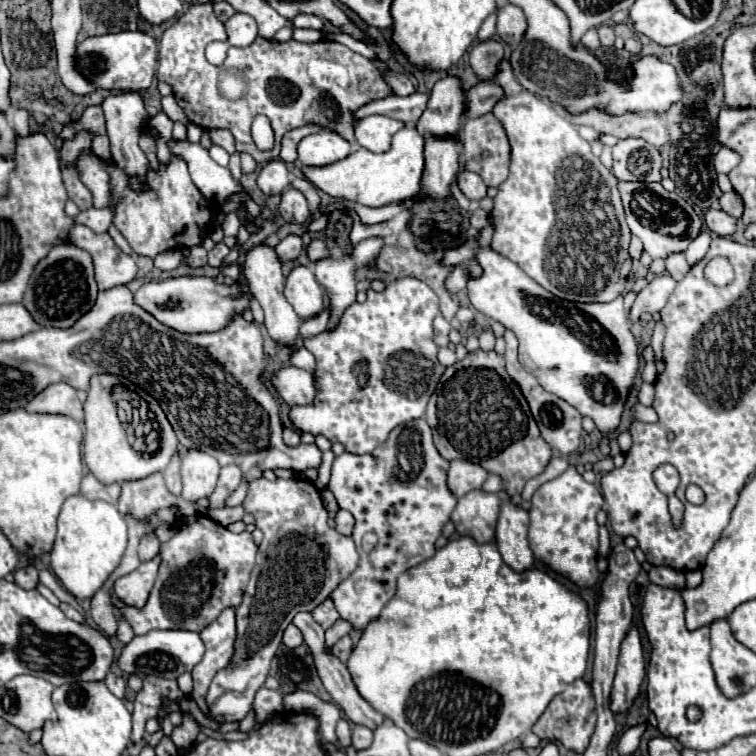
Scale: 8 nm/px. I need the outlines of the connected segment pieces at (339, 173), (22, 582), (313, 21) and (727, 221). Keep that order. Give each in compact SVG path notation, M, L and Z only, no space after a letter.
M404 126L392 138L392 146L384 154L374 154L370 150L358 148L356 152L348 154L348 158L332 162L332 166L300 166L300 170L308 182L312 182L316 188L320 188L332 198L352 200L362 206L380 208L418 194L424 170L422 150L424 150L424 138L418 134L414 126Z
M28 566L28 568L20 568L14 572L14 582L24 588L24 590L34 590L38 584L38 570L36 566Z
M298 14L294 18L294 26L296 28L316 28L316 30L322 30L324 28L324 20L314 16L314 14Z
M708 210L706 214L704 214L704 222L706 222L706 226L714 232L714 234L718 234L718 236L732 236L734 232L736 232L736 218L732 218L730 214L726 214L724 210Z

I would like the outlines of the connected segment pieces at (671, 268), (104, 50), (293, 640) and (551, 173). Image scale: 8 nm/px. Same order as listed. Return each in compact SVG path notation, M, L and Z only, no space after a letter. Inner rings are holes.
M680 252L680 254L672 254L672 256L666 258L666 272L668 272L676 282L680 282L680 280L686 276L688 270L690 270L690 266L688 266L686 256L684 256L682 252Z
M118 32L92 36L76 46L76 70L88 78L96 88L140 92L146 90L154 80L156 70L156 40L144 32Z
M290 624L290 626L284 630L284 638L282 638L282 642L284 642L288 648L296 648L296 646L304 644L304 638L302 638L300 630L298 630L294 624Z
M510 62L500 64L494 82L504 88L504 98L494 106L492 114L504 126L510 140L510 174L498 186L494 208L490 212L494 236L492 250L516 262L530 278L554 296L570 302L610 302L624 294L626 278L632 270L628 256L630 228L624 218L622 200L616 188L616 178L592 154L590 144L580 138L576 126L550 102L528 94L512 74Z

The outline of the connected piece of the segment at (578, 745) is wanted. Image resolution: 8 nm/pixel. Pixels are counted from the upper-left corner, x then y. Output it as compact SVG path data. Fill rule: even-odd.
M578 678L576 682L568 684L560 694L556 694L552 698L552 702L544 710L544 714L534 724L532 732L542 740L558 740L568 750L582 754L590 744L590 736L594 734L594 728L596 728L596 712L594 712L592 690L582 678Z

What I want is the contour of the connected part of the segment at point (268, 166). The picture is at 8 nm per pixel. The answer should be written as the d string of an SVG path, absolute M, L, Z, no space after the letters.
M270 160L262 166L262 170L258 174L258 188L266 196L282 194L288 186L290 186L290 174L282 160Z

